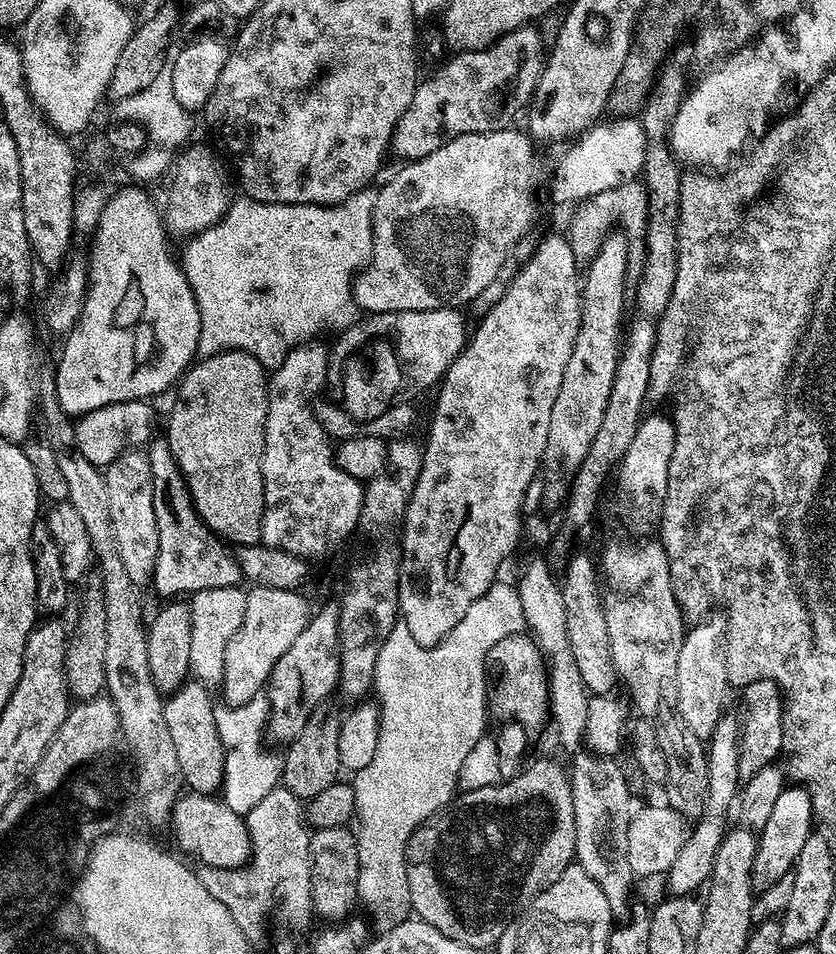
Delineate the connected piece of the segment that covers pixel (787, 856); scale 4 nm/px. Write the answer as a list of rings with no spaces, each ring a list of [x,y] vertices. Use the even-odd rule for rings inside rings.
[[[785,786],[782,794],[778,794],[778,802],[774,802],[774,810],[758,829],[756,841],[756,857],[752,859],[750,884],[757,893],[764,892],[774,882],[791,873],[796,860],[802,854],[802,846],[806,846],[806,838],[813,835],[812,798],[804,786]]]

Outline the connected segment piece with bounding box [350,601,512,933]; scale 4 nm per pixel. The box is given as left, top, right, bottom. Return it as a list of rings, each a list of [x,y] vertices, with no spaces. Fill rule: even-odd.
[[[475,601],[474,604],[476,608],[470,606],[452,633],[431,648],[414,642],[403,622],[396,622],[387,629],[388,637],[379,641],[376,650],[371,691],[374,696],[376,692],[374,700],[380,710],[378,746],[370,764],[355,773],[350,783],[354,816],[357,821],[360,819],[360,830],[355,833],[360,863],[356,894],[359,903],[364,903],[372,915],[370,924],[377,933],[394,929],[410,916],[408,875],[404,869],[408,839],[417,826],[452,803],[458,792],[462,762],[486,732],[484,720],[489,719],[486,674],[464,652],[472,648],[472,656],[480,656],[480,652],[487,656],[484,644],[488,640],[496,640],[500,632],[512,634],[508,628],[492,632],[488,628],[492,608],[484,612],[480,604]],[[387,900],[396,904],[396,908],[380,908]]]

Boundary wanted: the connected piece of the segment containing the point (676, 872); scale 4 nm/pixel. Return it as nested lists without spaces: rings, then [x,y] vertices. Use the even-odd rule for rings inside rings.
[[[728,714],[721,715],[711,740],[707,741],[708,793],[704,812],[689,831],[688,840],[678,852],[678,858],[674,858],[674,866],[667,870],[666,881],[668,880],[669,888],[667,891],[671,895],[688,896],[697,891],[695,888],[703,889],[708,883],[714,866],[714,854],[718,854],[718,846],[724,840],[724,833],[730,824],[730,813],[738,795],[740,729],[741,721],[737,717],[735,720]]]

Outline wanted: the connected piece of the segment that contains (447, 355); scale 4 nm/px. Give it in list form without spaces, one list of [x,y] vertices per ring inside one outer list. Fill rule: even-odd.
[[[445,306],[434,310],[374,312],[365,315],[365,320],[357,319],[347,325],[337,335],[341,336],[337,338],[336,345],[331,345],[328,353],[327,383],[336,391],[338,404],[356,421],[367,422],[396,404],[411,401],[411,396],[423,388],[435,389],[470,336],[469,329],[464,329],[463,318],[454,309],[455,307]]]

